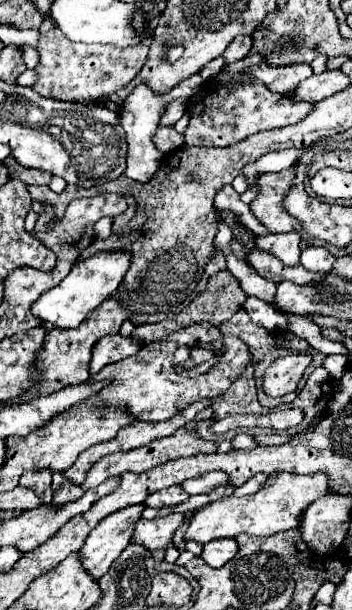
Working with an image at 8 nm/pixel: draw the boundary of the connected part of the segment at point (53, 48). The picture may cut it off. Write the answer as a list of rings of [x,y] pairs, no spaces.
[[[54,26],[48,32],[40,32],[38,44],[34,48],[40,54],[40,62],[34,68],[40,80],[34,86],[34,90],[40,96],[48,96],[56,100],[88,102],[90,98],[102,98],[102,94],[112,94],[114,90],[120,90],[130,80],[134,80],[148,58],[150,40],[142,42],[142,46],[132,46],[130,50],[118,50],[116,46],[102,46],[102,44],[96,46],[76,44],[70,42]]]

